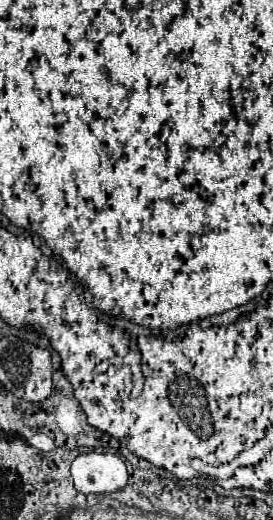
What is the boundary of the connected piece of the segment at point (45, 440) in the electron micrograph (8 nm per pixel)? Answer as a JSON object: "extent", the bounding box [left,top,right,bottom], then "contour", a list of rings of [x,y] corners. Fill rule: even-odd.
{"extent":[23,431,57,453],"contour":[[[44,431],[35,433],[35,435],[29,440],[23,440],[43,453],[50,453],[50,451],[57,448],[52,438],[49,435],[46,435]]]}

